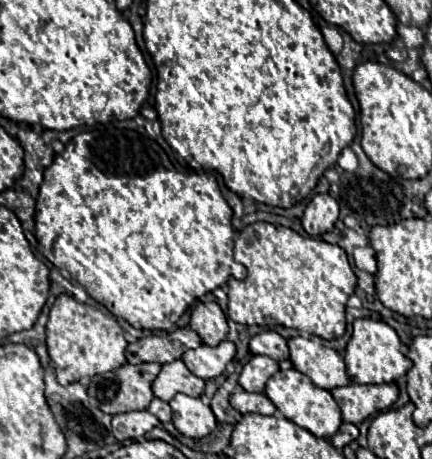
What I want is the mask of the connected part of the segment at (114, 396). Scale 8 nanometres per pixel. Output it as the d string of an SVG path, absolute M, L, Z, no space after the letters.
M140 363L140 365L122 365L116 371L108 371L102 375L94 375L92 383L88 387L88 397L94 407L108 415L118 415L126 411L142 411L148 409L148 403L154 399L152 393L152 381L160 373L162 365L160 363Z

